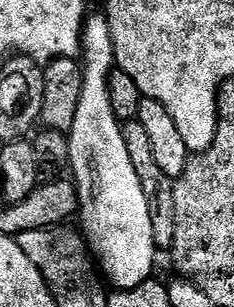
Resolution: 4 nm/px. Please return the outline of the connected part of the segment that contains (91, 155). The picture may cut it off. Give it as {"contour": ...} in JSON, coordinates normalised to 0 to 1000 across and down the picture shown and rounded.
{"contour":[[[380,52],[359,75],[350,124],[350,221],[359,228],[350,309],[333,322],[333,375],[316,381],[316,414],[286,436],[299,479],[291,534],[303,586],[325,606],[333,723],[342,720],[346,733],[338,743],[350,749],[359,782],[376,788],[376,808],[440,912],[483,945],[568,941],[637,912],[654,899],[650,873],[662,870],[667,834],[675,834],[620,625],[607,622],[607,596],[590,583],[585,560],[573,557],[573,534],[556,524],[538,456],[526,453],[521,401],[487,375],[487,349],[470,349],[462,251],[479,238],[491,195],[496,169],[479,150],[457,52]]]}

